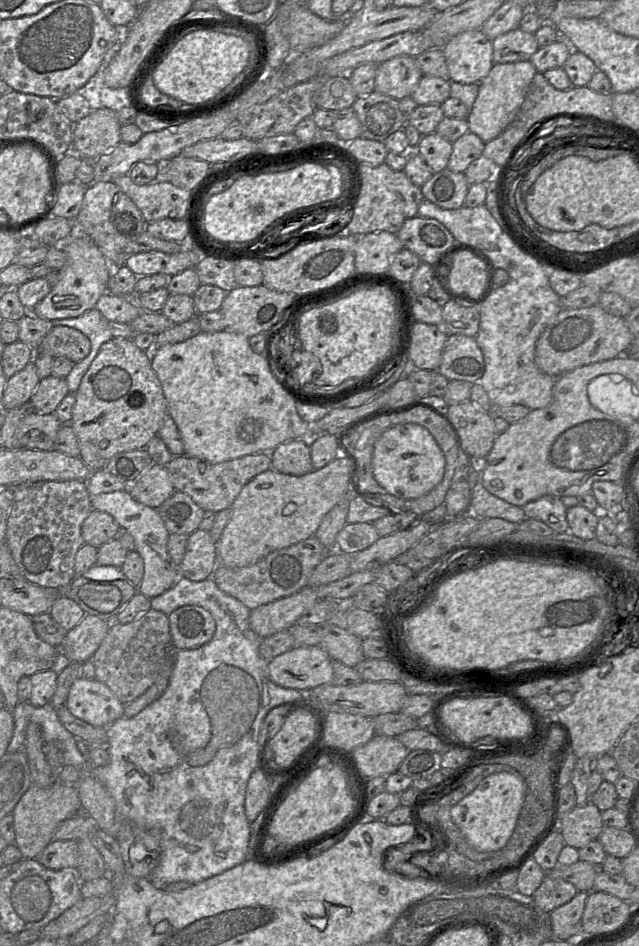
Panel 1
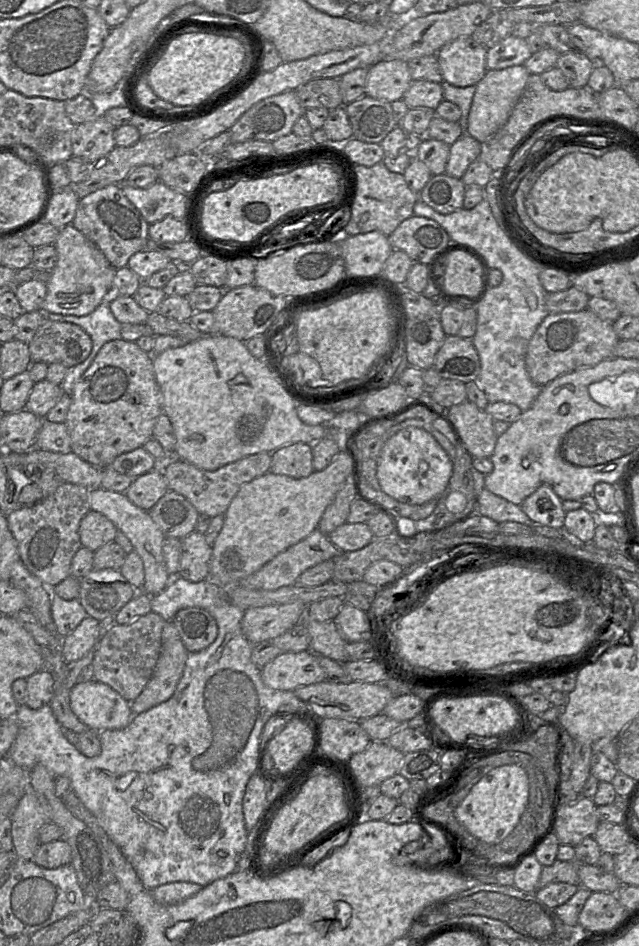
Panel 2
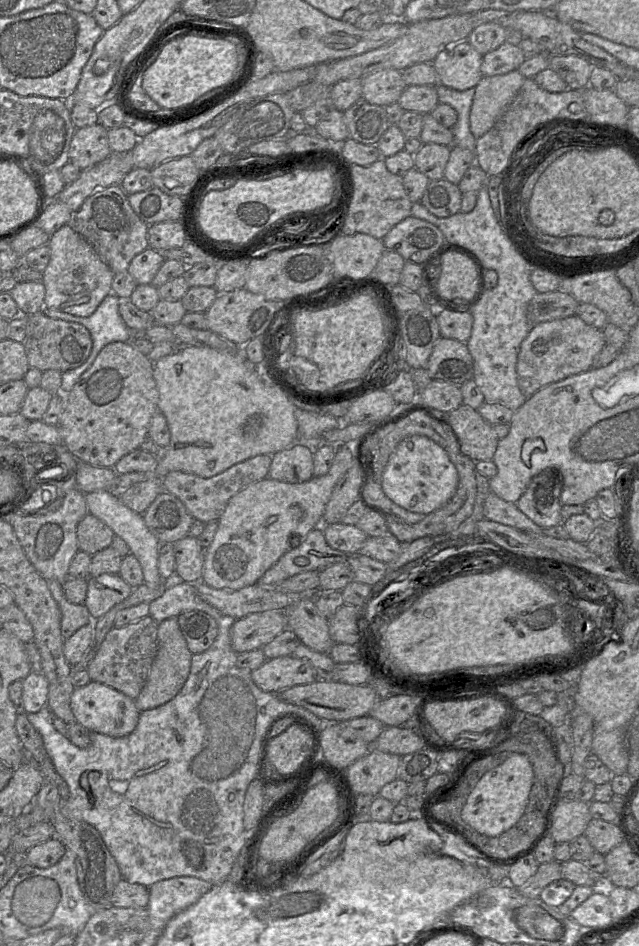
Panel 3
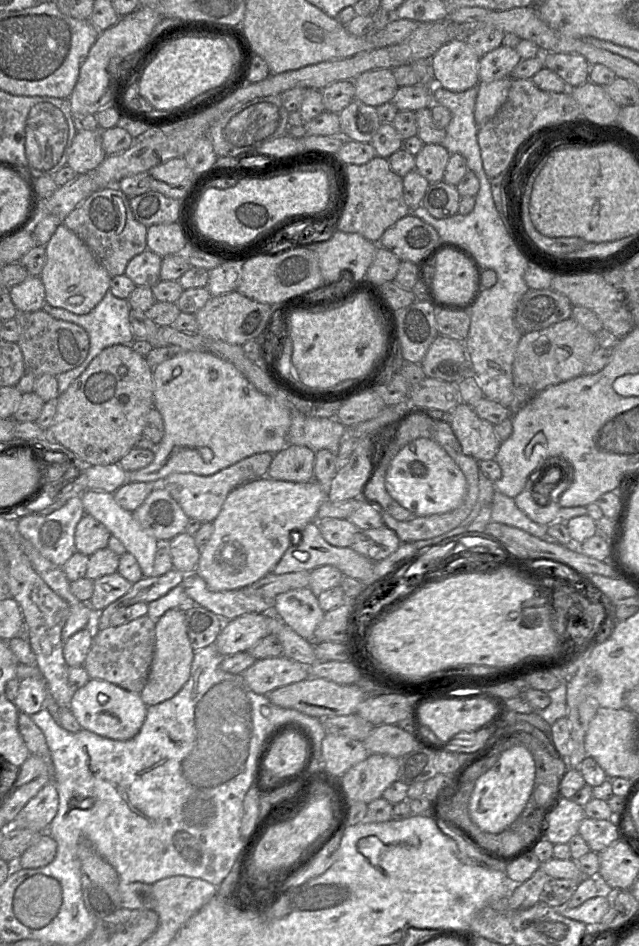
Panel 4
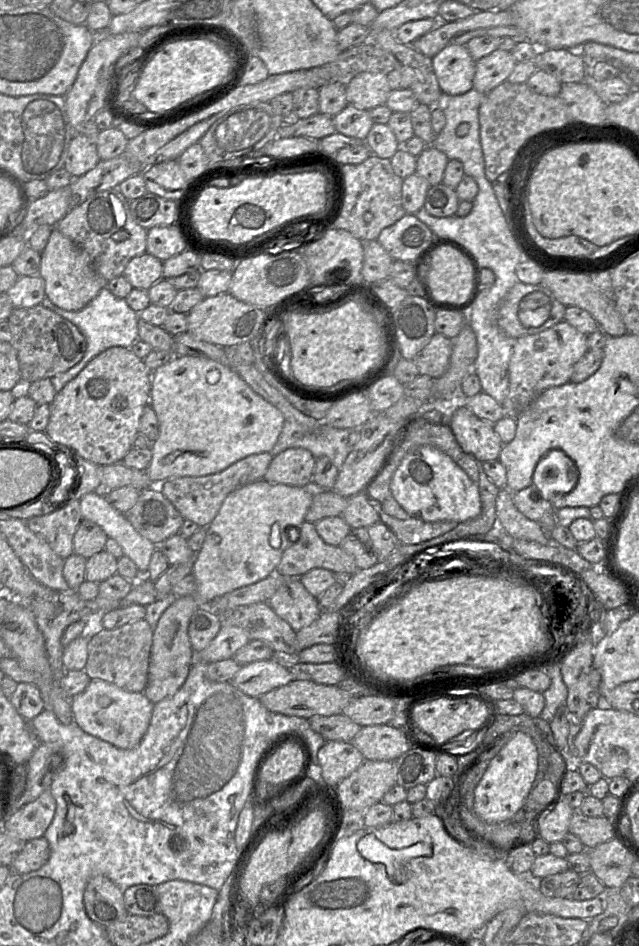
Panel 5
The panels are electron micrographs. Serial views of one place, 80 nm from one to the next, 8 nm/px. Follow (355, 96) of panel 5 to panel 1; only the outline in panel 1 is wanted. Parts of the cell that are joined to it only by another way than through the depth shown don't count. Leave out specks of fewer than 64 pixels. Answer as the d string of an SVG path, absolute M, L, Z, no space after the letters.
M393 57L377 65L374 91L401 100L411 96L422 77L416 57Z

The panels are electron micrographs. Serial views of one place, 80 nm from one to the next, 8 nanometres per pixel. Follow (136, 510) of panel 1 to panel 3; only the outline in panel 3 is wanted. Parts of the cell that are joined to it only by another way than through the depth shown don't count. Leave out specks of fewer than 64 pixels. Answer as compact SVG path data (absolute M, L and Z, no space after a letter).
M98 490L85 494L88 512L105 524L115 535L121 537L129 547L130 553L139 561L144 577L144 583L148 586L161 585L164 581L158 569L158 557L160 541L146 526L142 514L139 514L121 501L119 494L112 490Z

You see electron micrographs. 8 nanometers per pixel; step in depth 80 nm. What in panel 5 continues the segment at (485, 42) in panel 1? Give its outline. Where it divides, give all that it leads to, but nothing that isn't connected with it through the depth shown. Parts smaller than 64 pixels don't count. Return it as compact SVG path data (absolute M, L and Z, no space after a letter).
M447 46L432 58L442 93L457 96L473 88L476 61L465 46Z

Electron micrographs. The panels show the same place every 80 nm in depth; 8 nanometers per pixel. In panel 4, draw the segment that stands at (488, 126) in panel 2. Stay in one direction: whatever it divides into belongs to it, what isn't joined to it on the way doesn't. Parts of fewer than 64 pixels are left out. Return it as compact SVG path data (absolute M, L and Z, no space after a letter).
M511 76L492 82L479 82L478 94L474 107L474 120L478 126L492 118L505 102L512 84Z

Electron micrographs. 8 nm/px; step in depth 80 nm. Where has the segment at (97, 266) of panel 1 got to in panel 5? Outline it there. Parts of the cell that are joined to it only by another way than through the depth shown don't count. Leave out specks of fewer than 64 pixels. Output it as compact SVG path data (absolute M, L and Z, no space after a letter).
M52 228L41 252L39 275L45 282L46 297L54 305L68 311L84 308L108 282L94 270L88 254L56 228Z

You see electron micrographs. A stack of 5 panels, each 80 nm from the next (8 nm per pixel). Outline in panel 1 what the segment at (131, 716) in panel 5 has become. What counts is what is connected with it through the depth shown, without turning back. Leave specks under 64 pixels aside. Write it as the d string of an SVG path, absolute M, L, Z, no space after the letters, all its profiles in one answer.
M77 678L65 702L77 718L97 727L108 727L124 716L124 704L97 679Z

